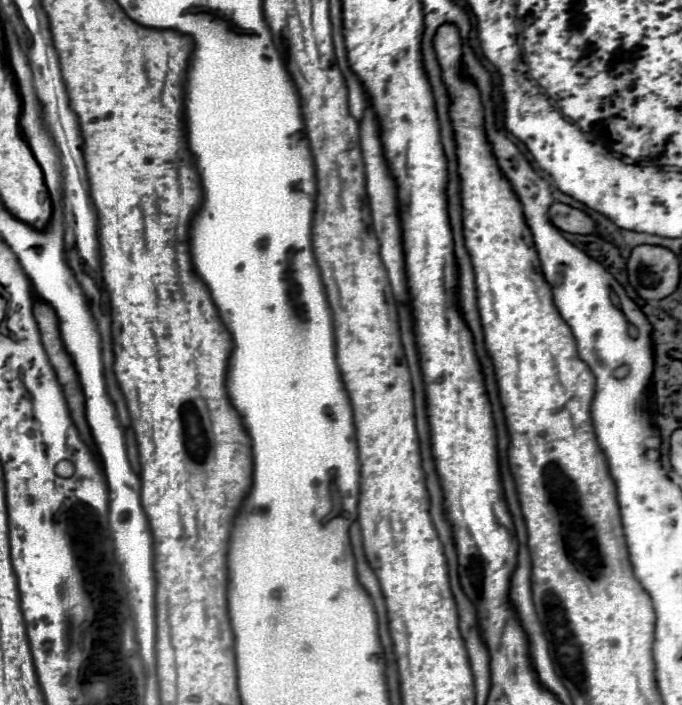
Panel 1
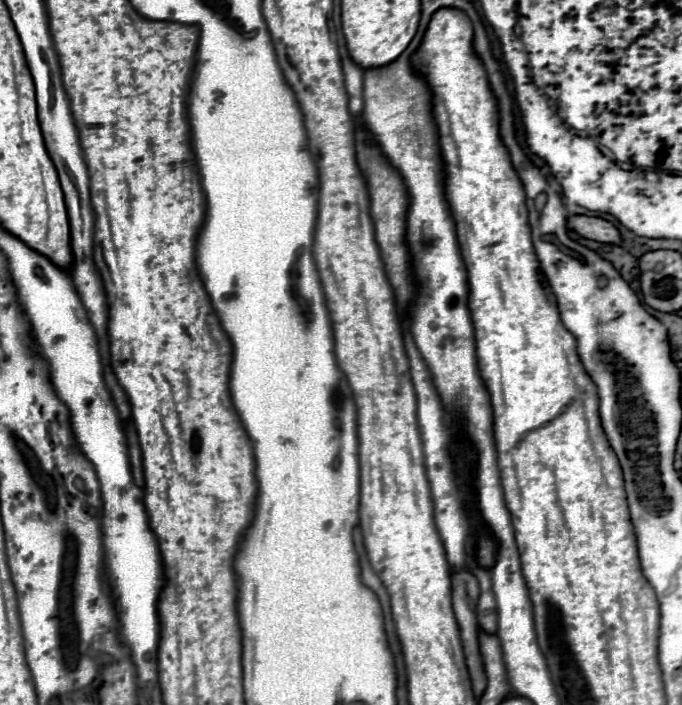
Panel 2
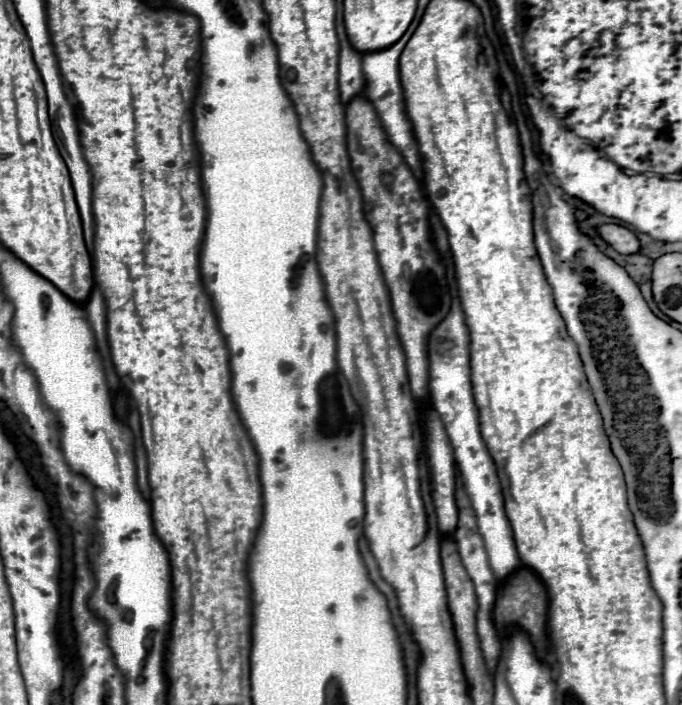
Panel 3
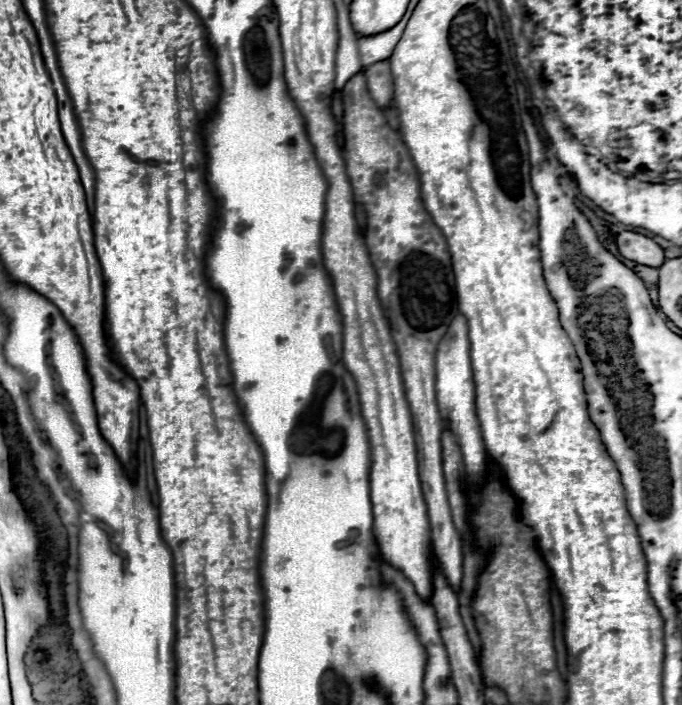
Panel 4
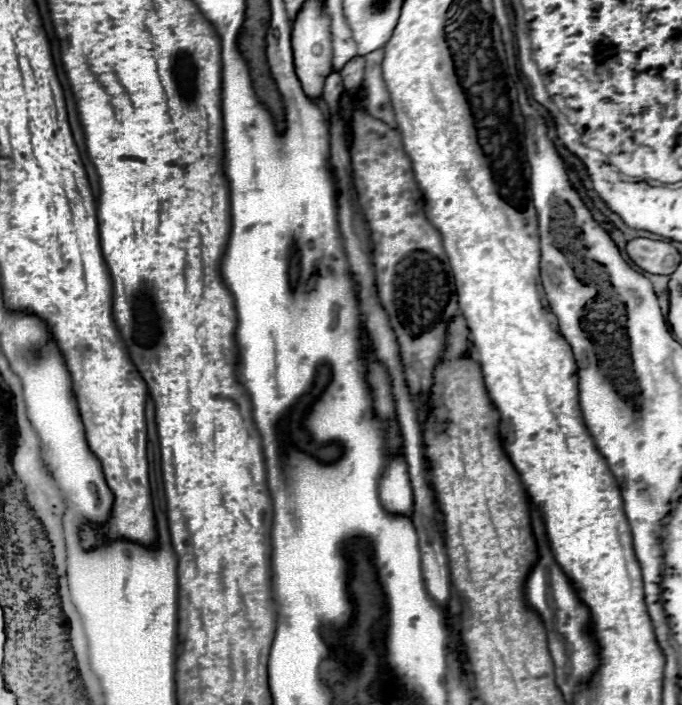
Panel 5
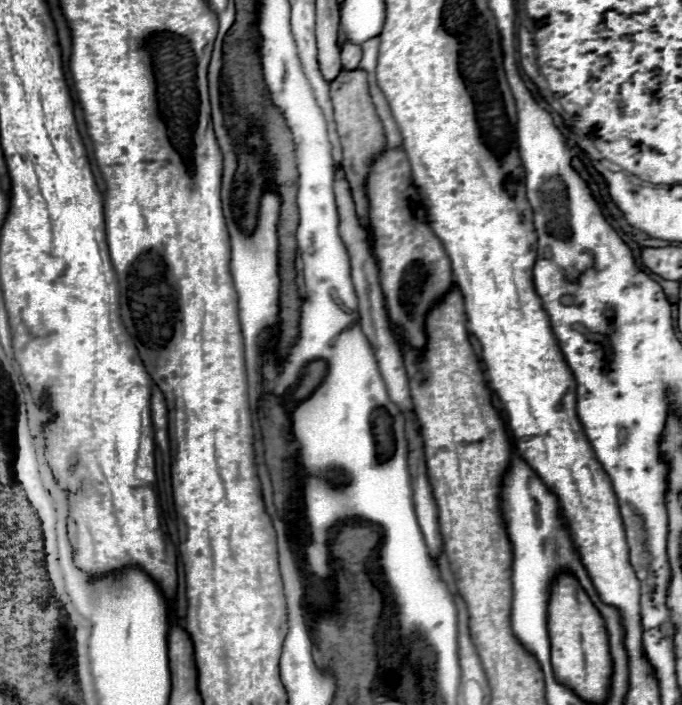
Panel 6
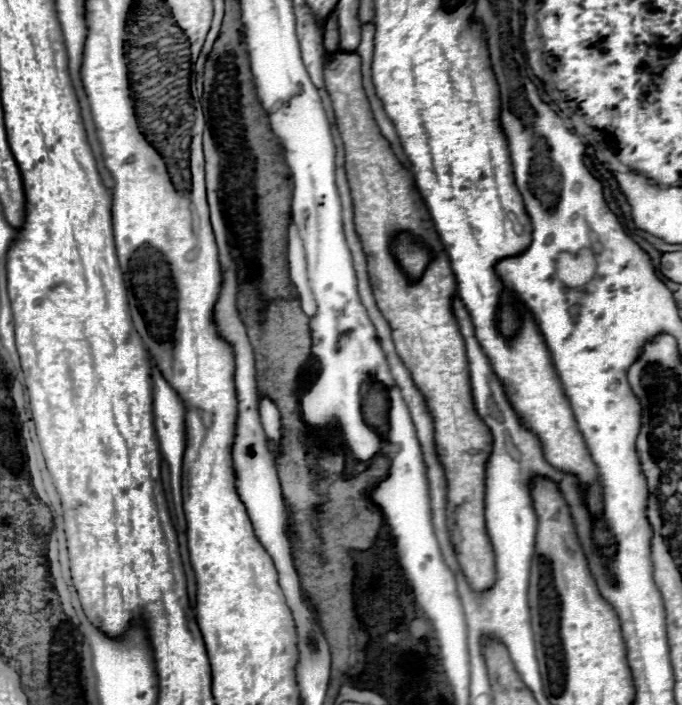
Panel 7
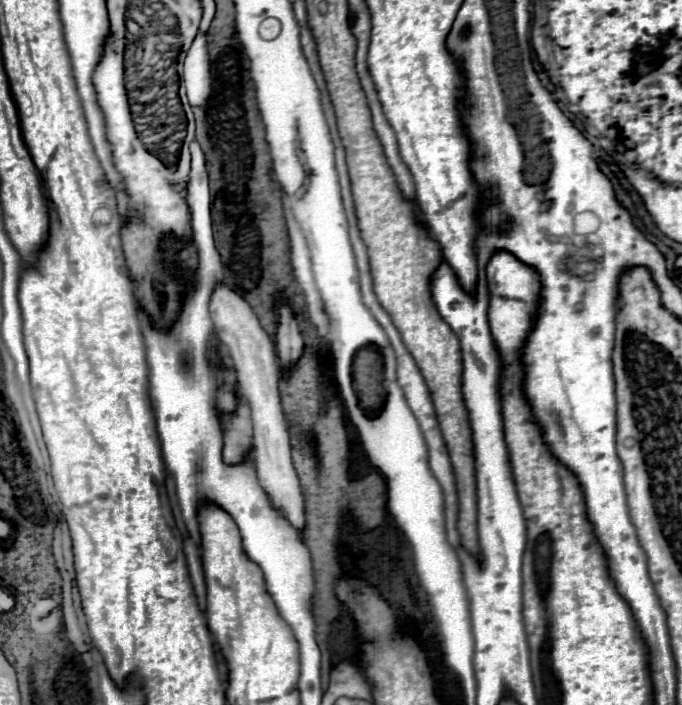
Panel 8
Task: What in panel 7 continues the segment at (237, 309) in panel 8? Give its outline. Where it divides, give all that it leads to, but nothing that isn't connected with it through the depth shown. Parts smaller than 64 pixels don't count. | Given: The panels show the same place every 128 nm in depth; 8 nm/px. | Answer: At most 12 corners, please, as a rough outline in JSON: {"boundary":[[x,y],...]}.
{"boundary":[[272,400],[260,402],[260,422],[268,440],[280,440],[280,414]]}

